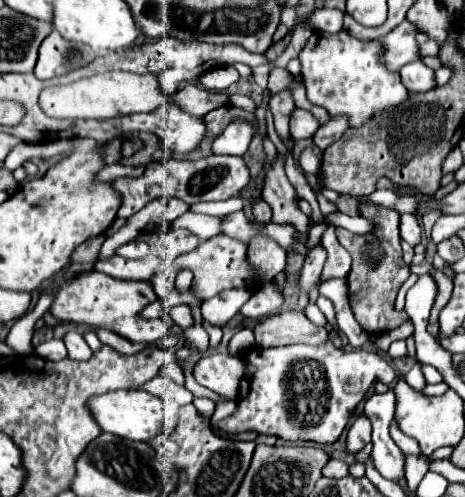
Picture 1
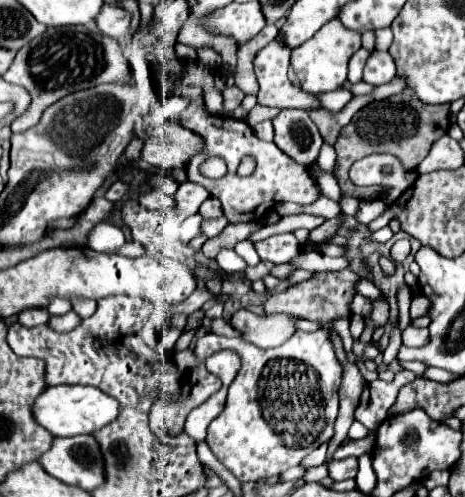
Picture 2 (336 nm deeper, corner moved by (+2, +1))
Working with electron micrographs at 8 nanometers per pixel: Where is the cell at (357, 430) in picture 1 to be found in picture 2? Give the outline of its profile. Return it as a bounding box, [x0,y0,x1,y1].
[327,458,357,480]

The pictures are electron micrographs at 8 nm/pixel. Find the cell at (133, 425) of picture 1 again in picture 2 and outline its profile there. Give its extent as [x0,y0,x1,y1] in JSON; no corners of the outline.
[33,386,119,436]

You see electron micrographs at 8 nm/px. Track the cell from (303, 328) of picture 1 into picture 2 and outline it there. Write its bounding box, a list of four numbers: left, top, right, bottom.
[233,310,297,348]

